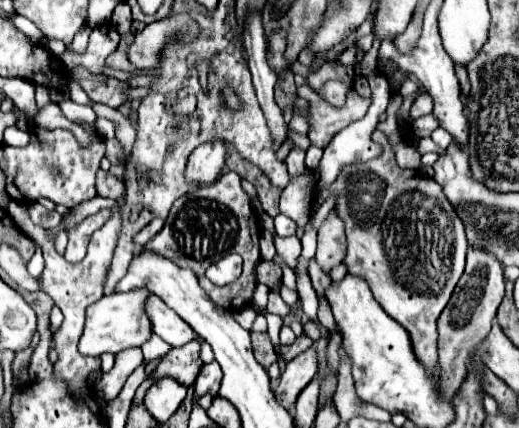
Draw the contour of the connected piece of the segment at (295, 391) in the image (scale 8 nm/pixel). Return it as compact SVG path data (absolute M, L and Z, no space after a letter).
M309 348L287 364L279 384L273 386L279 404L285 406L285 410L293 412L293 402L297 400L299 392L313 380L315 374L317 374L317 352Z

